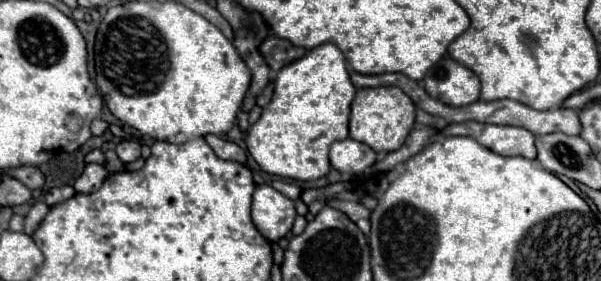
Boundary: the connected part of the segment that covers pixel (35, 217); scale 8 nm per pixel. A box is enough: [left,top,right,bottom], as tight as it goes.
[24,201,50,235]

